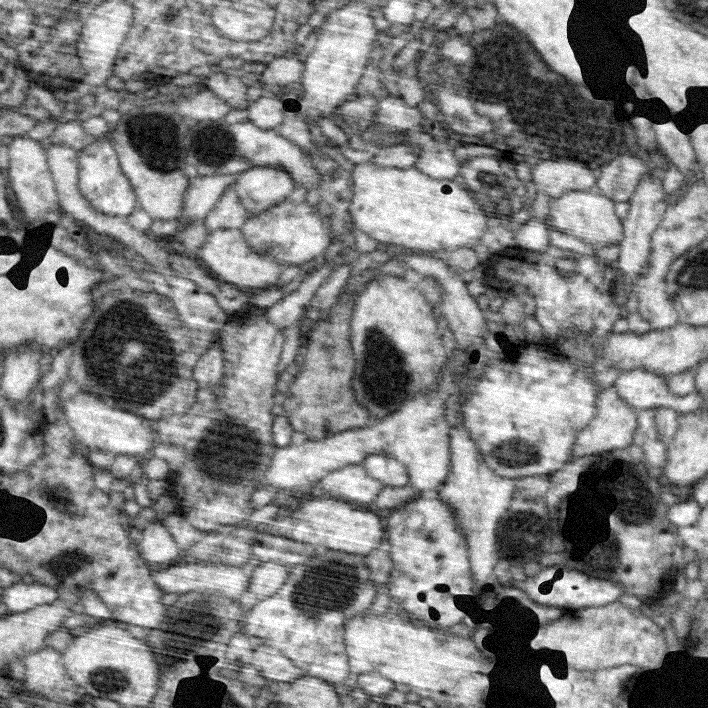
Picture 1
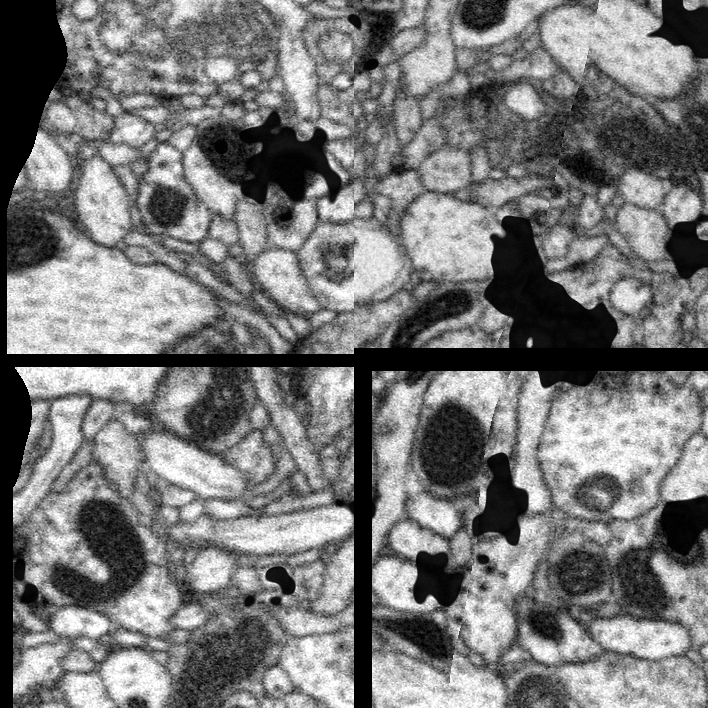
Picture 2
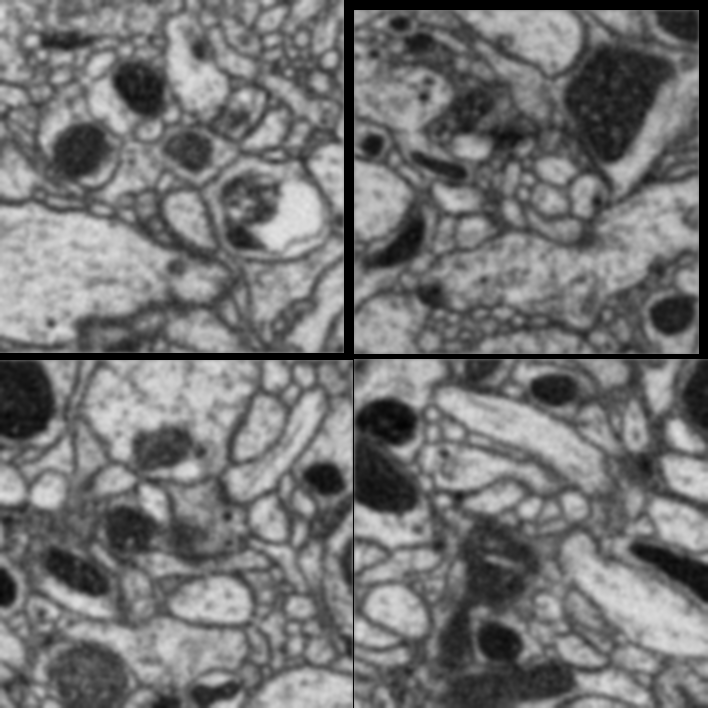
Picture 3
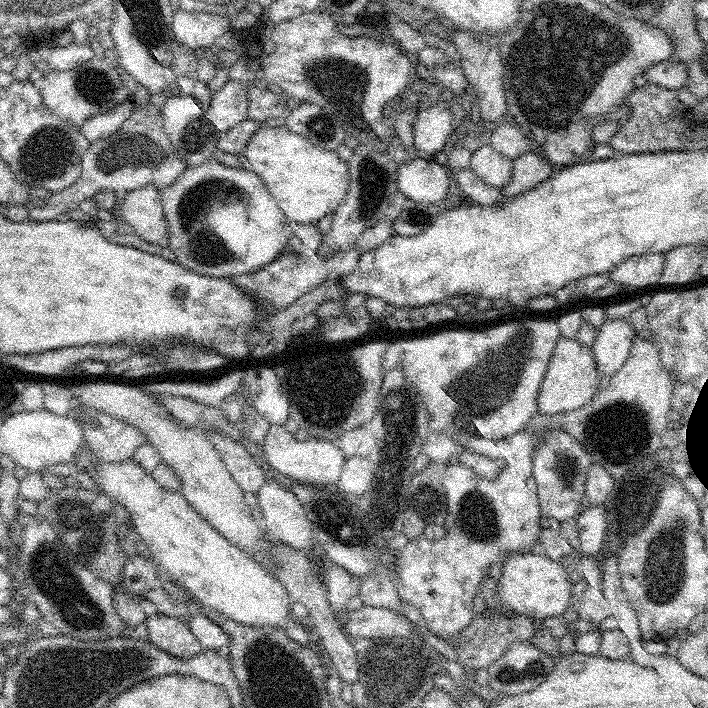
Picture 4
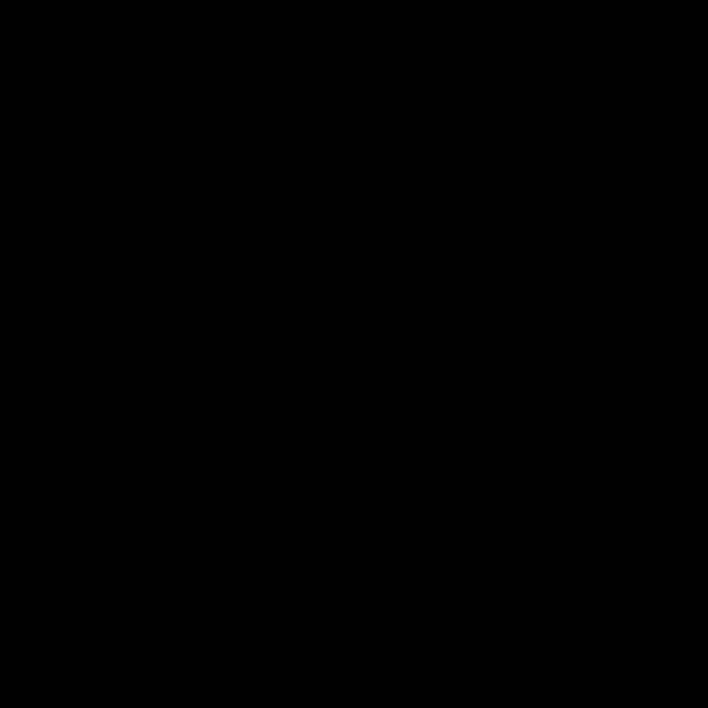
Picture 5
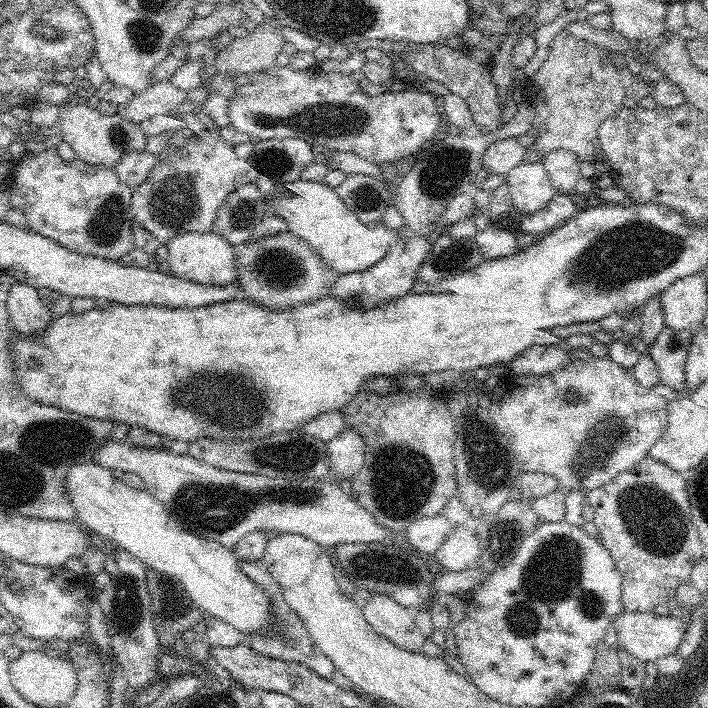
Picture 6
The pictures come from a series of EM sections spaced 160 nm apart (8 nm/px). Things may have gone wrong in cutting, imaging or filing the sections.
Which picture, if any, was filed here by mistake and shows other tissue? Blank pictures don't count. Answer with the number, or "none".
none

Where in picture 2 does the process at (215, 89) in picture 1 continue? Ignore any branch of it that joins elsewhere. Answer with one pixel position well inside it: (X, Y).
(297, 68)

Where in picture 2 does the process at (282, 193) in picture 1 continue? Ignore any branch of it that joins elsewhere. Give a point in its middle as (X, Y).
(342, 206)

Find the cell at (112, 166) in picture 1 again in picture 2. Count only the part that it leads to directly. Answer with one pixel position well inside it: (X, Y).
(170, 208)

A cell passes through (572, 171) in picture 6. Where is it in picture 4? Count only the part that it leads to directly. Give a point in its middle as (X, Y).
(510, 141)

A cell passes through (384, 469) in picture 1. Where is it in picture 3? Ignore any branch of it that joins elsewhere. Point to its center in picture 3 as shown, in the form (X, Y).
(679, 439)

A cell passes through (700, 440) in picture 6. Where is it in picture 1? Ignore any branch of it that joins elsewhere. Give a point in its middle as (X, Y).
(612, 428)

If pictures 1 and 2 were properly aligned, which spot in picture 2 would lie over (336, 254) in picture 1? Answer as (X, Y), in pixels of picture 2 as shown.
(401, 290)

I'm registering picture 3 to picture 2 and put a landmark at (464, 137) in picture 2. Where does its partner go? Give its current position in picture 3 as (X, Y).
(390, 101)

